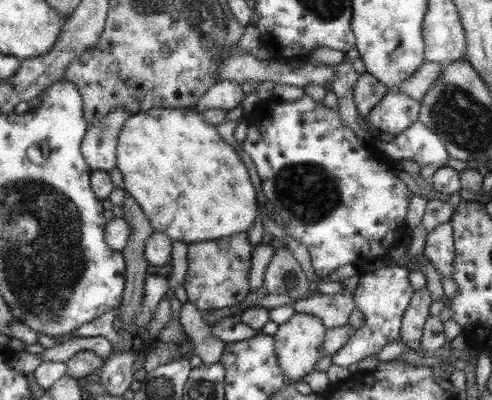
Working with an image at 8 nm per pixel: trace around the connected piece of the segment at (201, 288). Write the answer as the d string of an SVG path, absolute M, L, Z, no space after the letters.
M246 233L186 245L187 271L182 286L189 303L204 313L245 300L250 292L250 254L253 248L247 241Z

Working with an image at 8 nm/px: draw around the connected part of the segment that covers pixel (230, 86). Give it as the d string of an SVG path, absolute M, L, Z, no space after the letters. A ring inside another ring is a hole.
M220 80L215 82L202 94L201 100L196 102L196 110L203 113L205 110L229 109L237 106L240 100L245 98L244 92L240 89L240 84L230 80Z

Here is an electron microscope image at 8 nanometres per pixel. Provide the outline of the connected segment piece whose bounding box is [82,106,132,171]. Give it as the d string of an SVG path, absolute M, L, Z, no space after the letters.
M126 108L111 110L111 115L97 125L91 125L82 142L82 153L93 171L118 168L117 147L123 124L131 118Z

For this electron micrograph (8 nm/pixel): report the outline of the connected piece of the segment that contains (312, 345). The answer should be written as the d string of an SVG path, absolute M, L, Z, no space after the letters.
M293 313L286 322L278 324L276 332L271 336L274 340L276 363L291 384L299 382L313 368L317 369L315 362L325 356L322 342L326 332L327 328L322 325L322 319L311 314Z

